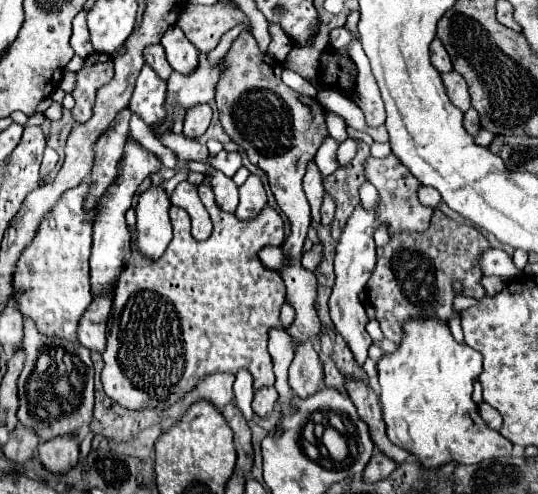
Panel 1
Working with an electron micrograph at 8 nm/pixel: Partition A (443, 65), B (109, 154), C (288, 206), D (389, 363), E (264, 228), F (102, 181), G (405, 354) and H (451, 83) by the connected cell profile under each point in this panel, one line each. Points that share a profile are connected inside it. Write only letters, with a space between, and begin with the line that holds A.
A
B F
C
D G
E
H

